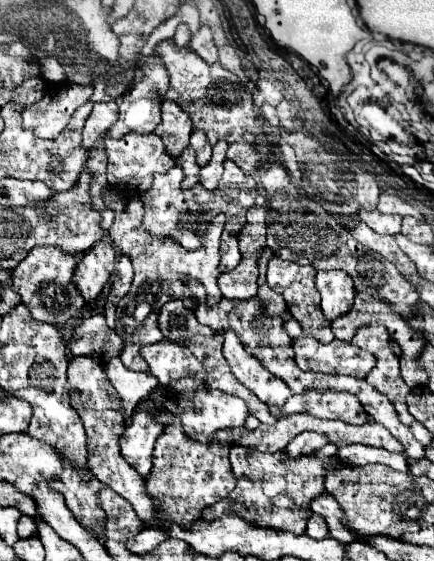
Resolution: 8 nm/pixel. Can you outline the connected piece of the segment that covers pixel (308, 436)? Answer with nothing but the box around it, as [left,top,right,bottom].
[285,433,329,457]

